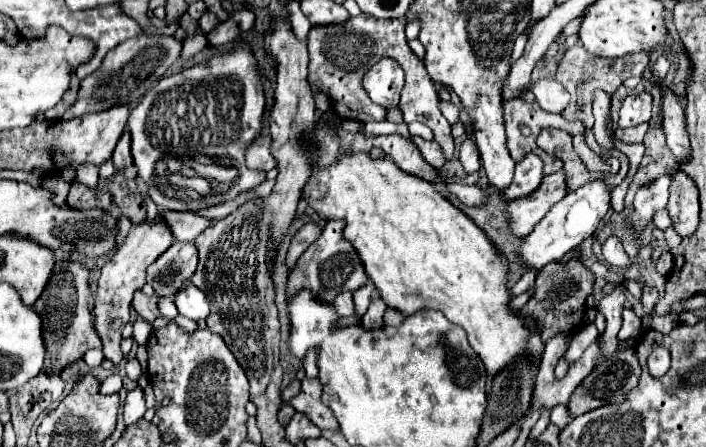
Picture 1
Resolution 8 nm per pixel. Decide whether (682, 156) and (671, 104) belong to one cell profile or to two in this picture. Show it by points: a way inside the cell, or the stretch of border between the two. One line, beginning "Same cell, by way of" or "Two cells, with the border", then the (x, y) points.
Same cell, by way of (675, 148), (676, 126)

